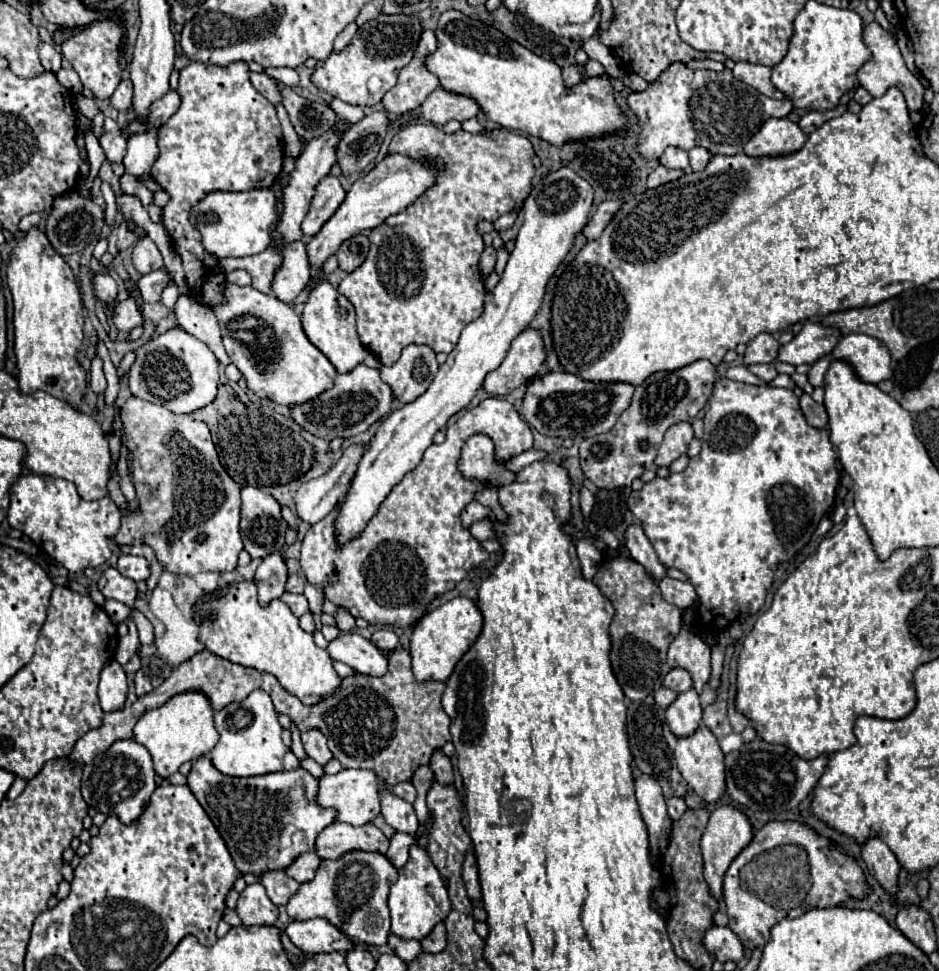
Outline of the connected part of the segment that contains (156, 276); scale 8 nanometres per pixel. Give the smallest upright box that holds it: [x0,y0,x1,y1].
[137,269,173,303]

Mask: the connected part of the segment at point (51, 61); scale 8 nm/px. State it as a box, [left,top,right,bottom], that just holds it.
[39,41,61,73]

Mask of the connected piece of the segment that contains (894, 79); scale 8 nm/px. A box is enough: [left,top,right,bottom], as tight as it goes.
[857,23,923,111]

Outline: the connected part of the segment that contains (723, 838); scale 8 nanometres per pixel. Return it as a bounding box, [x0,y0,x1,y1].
[701,805,751,901]

